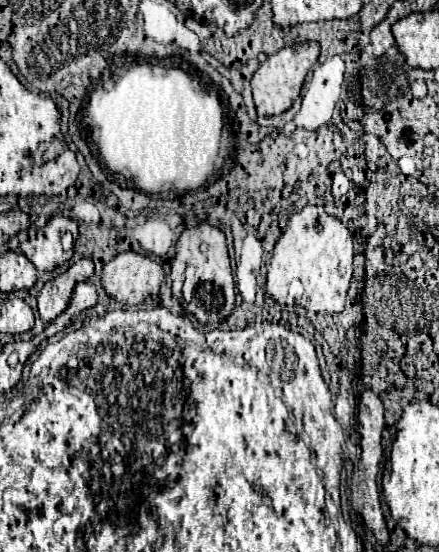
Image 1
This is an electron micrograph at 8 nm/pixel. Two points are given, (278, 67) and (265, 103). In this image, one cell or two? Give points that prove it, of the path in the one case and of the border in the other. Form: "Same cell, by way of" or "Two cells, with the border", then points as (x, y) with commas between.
Same cell, by way of (273, 86)

